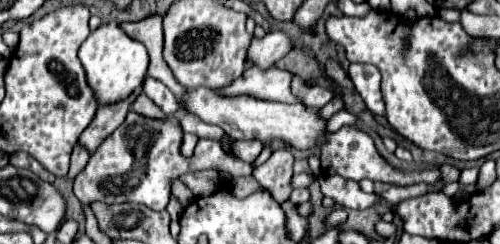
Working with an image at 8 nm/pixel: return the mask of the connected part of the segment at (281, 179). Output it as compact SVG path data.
M282 147L282 149L276 149L264 165L254 169L254 177L260 181L260 185L272 191L272 197L278 203L284 203L292 193L290 189L292 163L294 163L292 153L286 147Z

